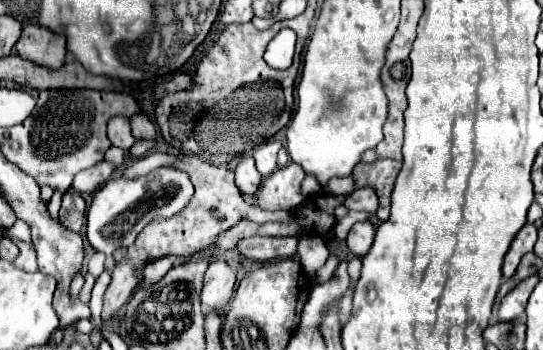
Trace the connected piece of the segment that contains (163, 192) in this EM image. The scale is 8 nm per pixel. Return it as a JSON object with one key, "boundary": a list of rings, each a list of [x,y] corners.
{"boundary":[[[158,167],[146,175],[128,179],[122,173],[116,173],[104,187],[100,187],[92,199],[92,205],[86,215],[86,237],[96,251],[110,255],[120,247],[130,247],[140,231],[154,219],[168,219],[178,215],[186,203],[190,203],[194,187],[186,171],[172,167]]]}

